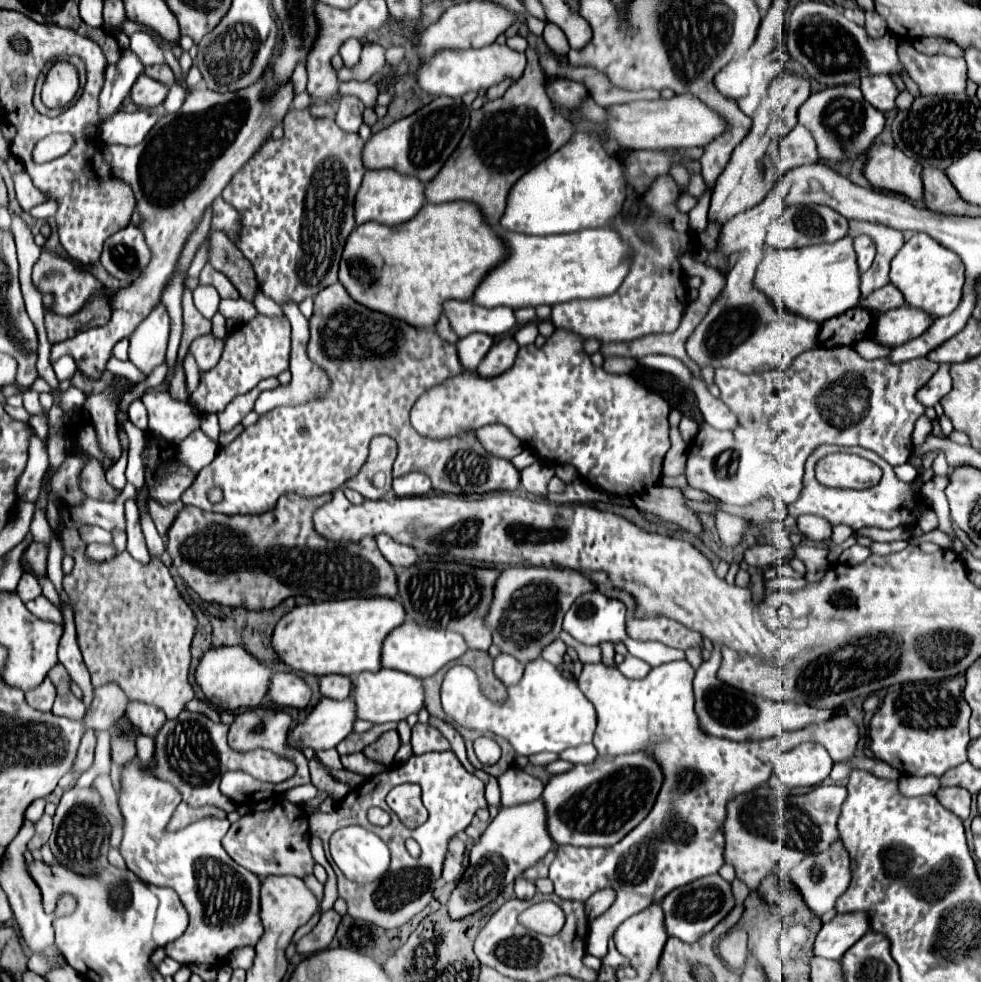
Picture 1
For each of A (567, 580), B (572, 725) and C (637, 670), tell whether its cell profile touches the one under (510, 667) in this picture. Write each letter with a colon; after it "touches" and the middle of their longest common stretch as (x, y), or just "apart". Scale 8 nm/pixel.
A: touches (513, 657)
B: touches (515, 683)
C: apart

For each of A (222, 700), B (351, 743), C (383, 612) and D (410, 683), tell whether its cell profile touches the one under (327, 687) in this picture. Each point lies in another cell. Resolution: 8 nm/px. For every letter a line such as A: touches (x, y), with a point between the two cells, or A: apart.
A: apart
B: apart
C: touches (336, 673)
D: touches (351, 687)

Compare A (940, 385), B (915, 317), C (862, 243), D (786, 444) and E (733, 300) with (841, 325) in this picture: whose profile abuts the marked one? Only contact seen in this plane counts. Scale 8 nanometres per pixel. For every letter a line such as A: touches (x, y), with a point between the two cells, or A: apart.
A: apart
B: touches (870, 326)
C: apart
D: touches (835, 347)
E: touches (817, 335)

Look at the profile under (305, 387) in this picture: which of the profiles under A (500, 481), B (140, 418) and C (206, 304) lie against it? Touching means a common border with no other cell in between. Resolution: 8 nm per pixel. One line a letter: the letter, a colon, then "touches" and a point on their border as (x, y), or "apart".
A: touches (318, 365)
B: apart
C: apart

